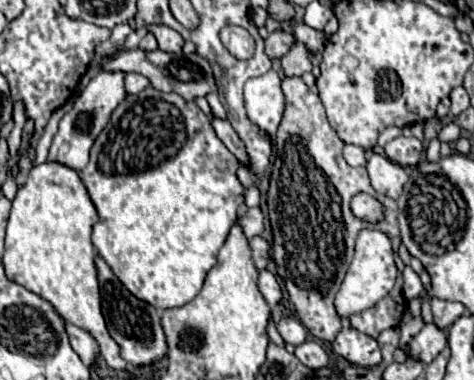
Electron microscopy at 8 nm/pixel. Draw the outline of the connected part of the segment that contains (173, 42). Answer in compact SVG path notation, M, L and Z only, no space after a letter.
M148 26L148 32L152 32L158 40L158 48L164 50L164 52L182 52L182 46L184 46L184 38L168 28L168 26Z

